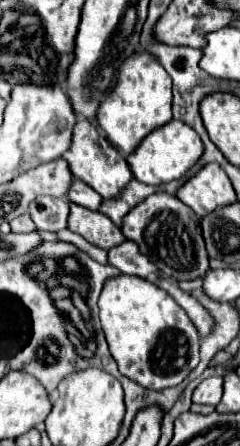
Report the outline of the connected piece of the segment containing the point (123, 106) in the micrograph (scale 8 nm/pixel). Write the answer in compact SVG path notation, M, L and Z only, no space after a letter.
M140 50L132 54L124 64L120 66L116 84L106 94L106 100L98 108L98 126L106 132L108 140L124 154L136 150L136 146L142 142L148 132L152 132L158 126L164 126L172 120L172 80L168 72L162 68L162 64L156 60L154 54Z

